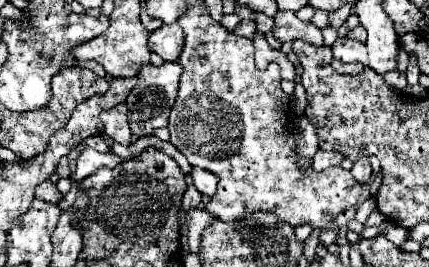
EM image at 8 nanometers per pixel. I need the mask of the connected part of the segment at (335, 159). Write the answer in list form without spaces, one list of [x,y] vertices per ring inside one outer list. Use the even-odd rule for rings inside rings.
[[[318,149],[318,153],[314,155],[314,161],[312,161],[312,169],[314,171],[324,171],[332,165],[340,165],[344,161],[344,155],[336,153],[336,151],[322,151]]]

